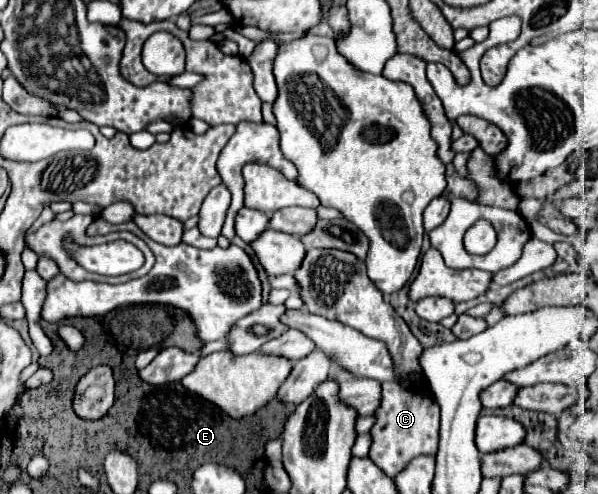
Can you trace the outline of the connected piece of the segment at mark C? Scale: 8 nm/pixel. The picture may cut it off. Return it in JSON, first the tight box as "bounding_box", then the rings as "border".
{"bounding_box":[370,383,440,477],"border":[[[382,383],[384,403],[376,411],[376,427],[372,427],[372,451],[370,459],[386,471],[386,475],[396,477],[414,457],[436,455],[438,447],[438,423],[440,407],[434,405],[434,397],[424,387],[404,387],[402,383]]]}

